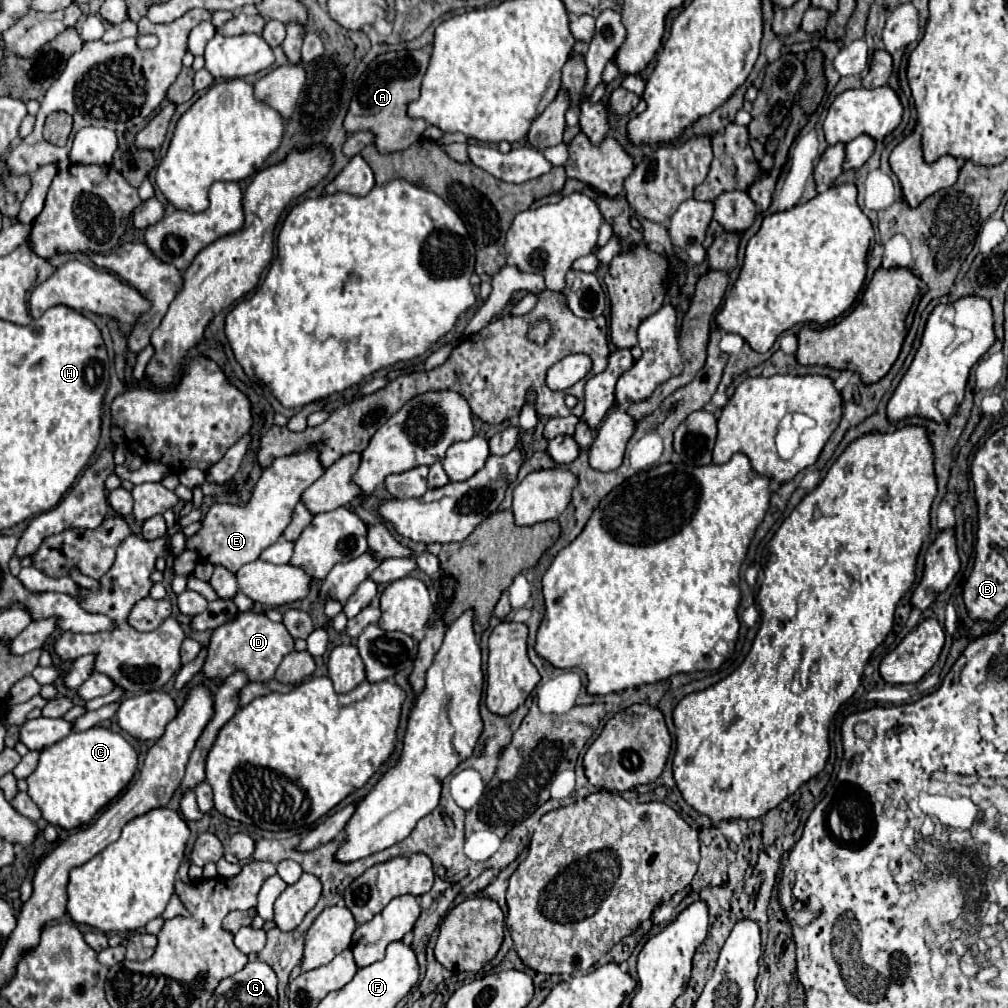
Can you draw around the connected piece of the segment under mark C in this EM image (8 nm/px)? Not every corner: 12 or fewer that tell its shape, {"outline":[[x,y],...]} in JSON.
{"outline":[[93,726],[41,752],[29,796],[89,824],[131,782],[135,748]]}

